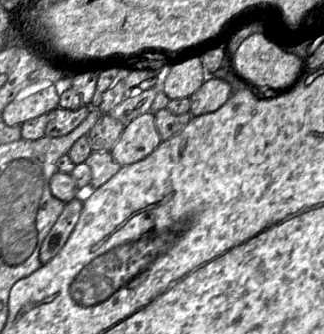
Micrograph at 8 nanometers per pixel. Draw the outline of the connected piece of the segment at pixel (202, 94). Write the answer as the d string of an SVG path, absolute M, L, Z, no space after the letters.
M206 79L190 97L192 116L212 113L221 108L231 96L229 84L219 79Z

